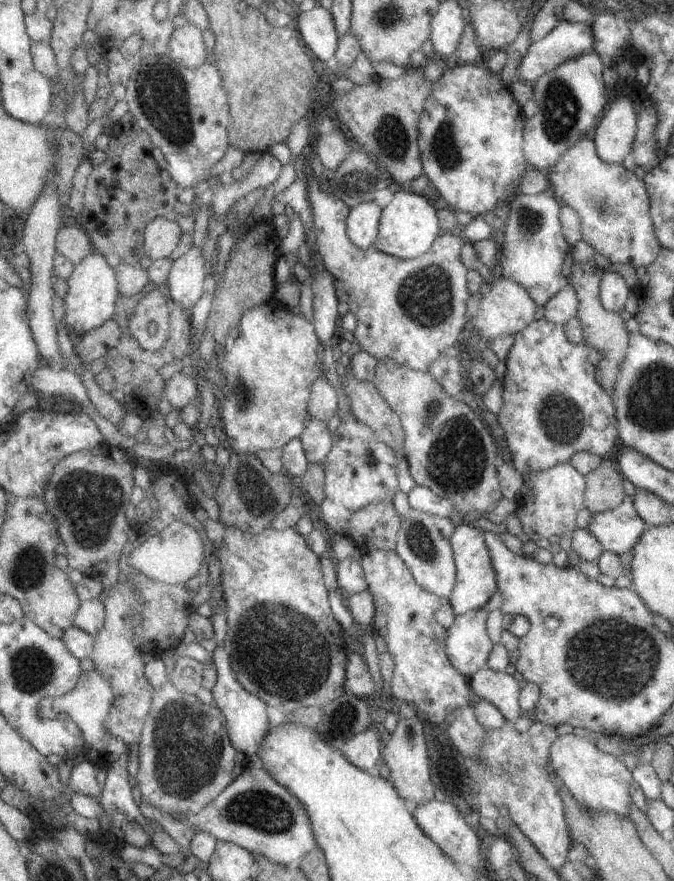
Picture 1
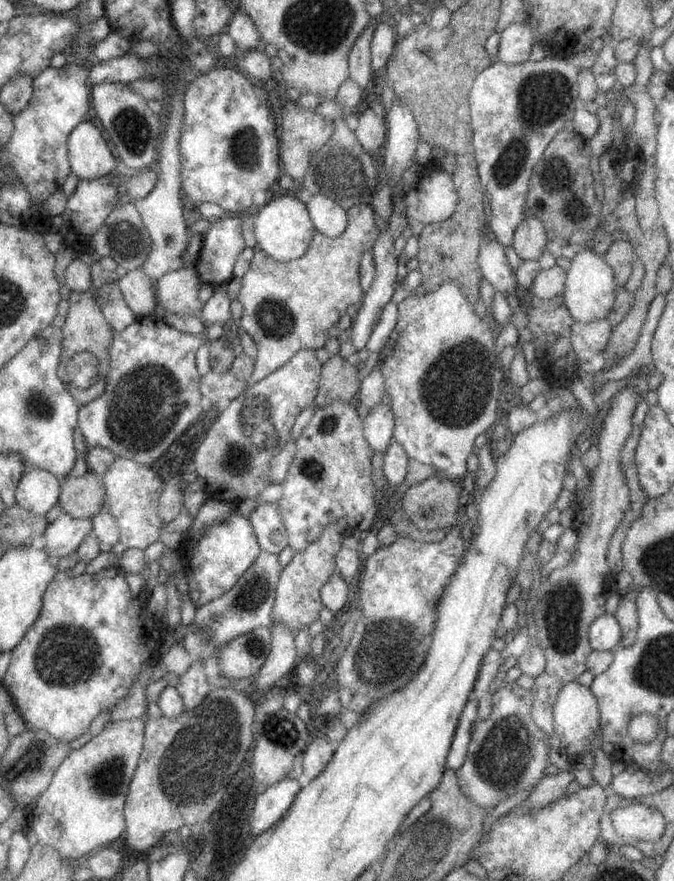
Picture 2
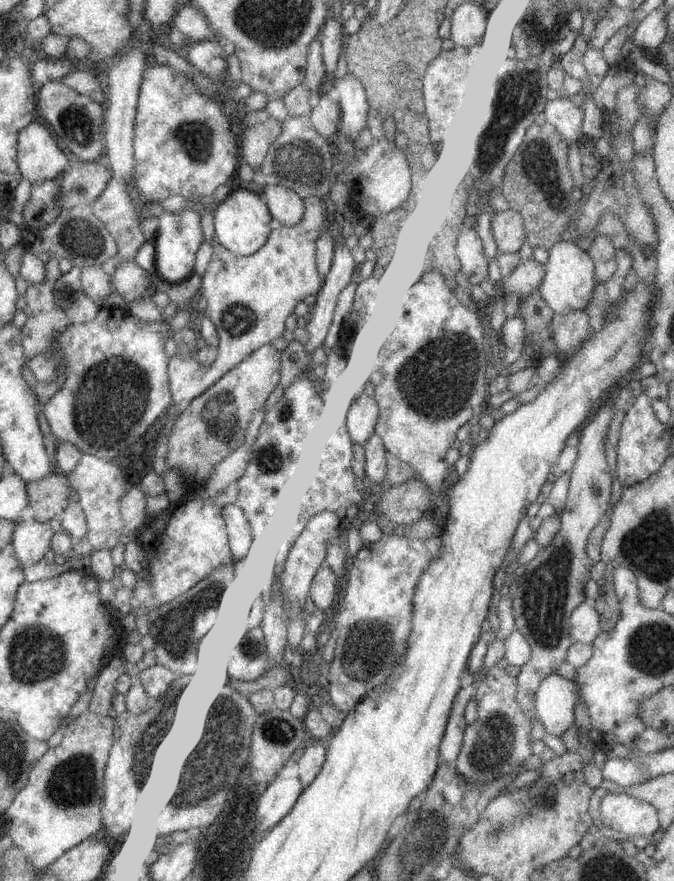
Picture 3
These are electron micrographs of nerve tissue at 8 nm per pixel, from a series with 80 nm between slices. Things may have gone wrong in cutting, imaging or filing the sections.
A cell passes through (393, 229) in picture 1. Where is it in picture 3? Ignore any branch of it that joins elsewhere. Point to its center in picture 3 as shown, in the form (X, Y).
(243, 224)

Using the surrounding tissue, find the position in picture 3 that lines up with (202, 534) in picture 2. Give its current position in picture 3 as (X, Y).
(170, 529)

